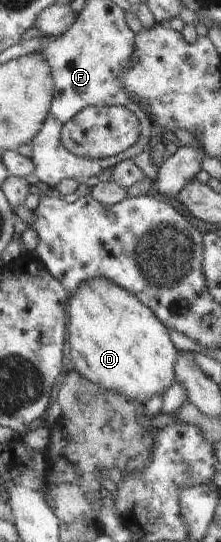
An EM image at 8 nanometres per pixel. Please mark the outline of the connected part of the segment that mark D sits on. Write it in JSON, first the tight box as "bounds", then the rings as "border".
{"bounds":[69,277,179,403],"border":[[[96,277],[95,280],[83,282],[72,293],[72,300],[69,302],[69,344],[71,360],[80,374],[83,374],[87,379],[90,379],[95,385],[100,385],[101,389],[115,390],[128,397],[131,401],[144,403],[154,394],[163,394],[163,392],[172,386],[176,380],[175,362],[179,356],[179,350],[172,344],[168,327],[144,304],[132,291],[125,289],[123,286],[116,284],[113,280]]]}

